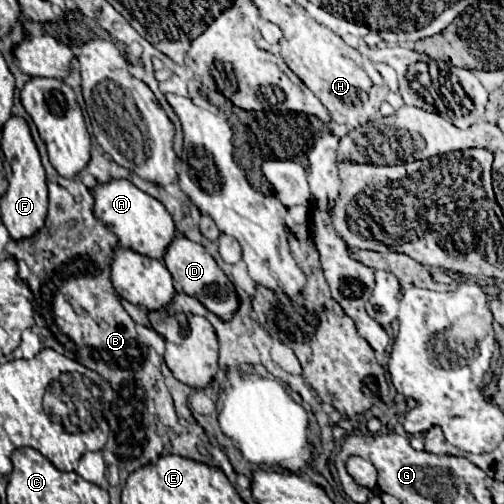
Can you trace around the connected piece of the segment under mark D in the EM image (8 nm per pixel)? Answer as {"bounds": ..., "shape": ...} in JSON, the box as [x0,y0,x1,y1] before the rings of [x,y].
{"bounds":[164,234,240,322],"shape":[[[178,234],[172,240],[172,244],[168,246],[168,250],[166,250],[164,264],[170,270],[176,288],[180,288],[182,292],[186,292],[188,296],[194,296],[204,308],[208,308],[212,314],[216,314],[224,322],[234,316],[234,312],[240,306],[238,294],[236,294],[232,282],[228,280],[228,276],[220,270],[220,266],[216,264],[216,260],[208,254],[208,250],[202,244],[196,244],[192,240],[188,240],[186,236]]]}

